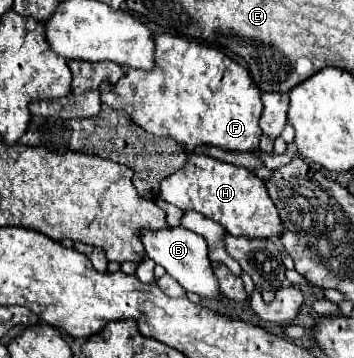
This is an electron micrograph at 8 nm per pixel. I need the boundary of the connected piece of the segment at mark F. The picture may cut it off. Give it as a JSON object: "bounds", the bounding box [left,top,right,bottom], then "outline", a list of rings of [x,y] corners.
{"bounds":[101,33,263,153],"outline":[[[169,33],[157,35],[155,45],[155,69],[147,73],[125,67],[125,75],[115,85],[101,89],[101,101],[113,109],[125,109],[131,119],[147,133],[175,139],[185,147],[185,153],[191,153],[199,145],[221,147],[225,151],[255,151],[261,137],[259,117],[263,113],[263,103],[261,91],[253,83],[249,71],[213,47],[205,47],[183,37],[171,37]]]}

